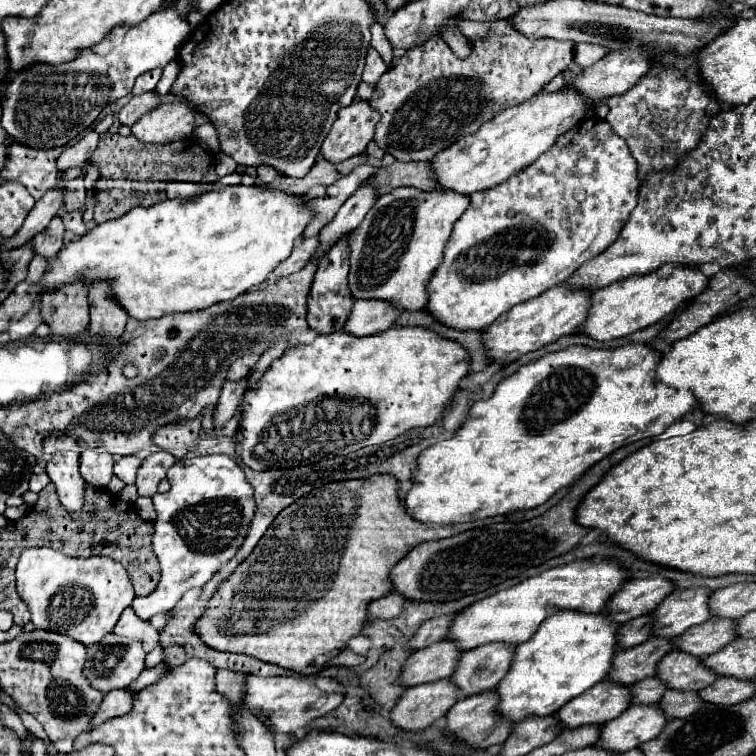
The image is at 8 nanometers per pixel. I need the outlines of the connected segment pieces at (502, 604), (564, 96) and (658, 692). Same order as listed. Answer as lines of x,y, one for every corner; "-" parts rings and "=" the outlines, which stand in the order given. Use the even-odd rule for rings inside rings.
575,560
571,564
563,564
551,570
545,570
537,576
531,576
507,590
501,590
489,598
467,606
461,614
455,614
455,620
449,626
447,640
451,640
457,650
471,650
491,642
505,642
509,646
519,646
527,642
539,624
555,612
575,610
583,614
597,614
603,610
607,600
619,590
625,582
625,570
619,568
615,560
=
563,88
553,94
535,94
527,102
503,110
489,122
485,122
477,132
463,136
449,148
441,150
433,160
429,160
431,174
437,182
437,192
453,190
457,194
473,194
479,190
489,190
495,184
505,182
509,176
517,174
527,164
535,162
545,150
549,150
555,140
577,126
595,104
587,104
581,94
571,88
=
647,678
647,680
633,684
629,690
629,696
631,696
631,702
635,704
653,704
653,702
659,702
665,690
667,688
659,684
657,678

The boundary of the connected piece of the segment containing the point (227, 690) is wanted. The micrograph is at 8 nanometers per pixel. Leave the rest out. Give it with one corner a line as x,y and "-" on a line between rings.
219,670
217,672
217,686
223,694
227,694
227,698
233,698
233,702
241,702
243,698
243,680
245,674
239,672
231,672
231,670

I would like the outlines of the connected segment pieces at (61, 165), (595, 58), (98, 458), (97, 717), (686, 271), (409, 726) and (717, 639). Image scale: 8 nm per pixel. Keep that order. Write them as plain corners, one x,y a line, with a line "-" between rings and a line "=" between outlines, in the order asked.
89,130
77,144
67,146
63,150
63,154
57,158
57,170
65,172
65,170
75,168
75,166
83,168
91,160
91,154
97,148
97,142
99,142
99,134
=
575,44
573,46
575,64
579,64
581,68
599,62
605,54
607,54
607,50
603,50
603,46
587,46
587,44
=
85,450
81,454
81,476
87,484
105,488
113,476
113,464
115,458
111,454
=
113,690
111,694
105,694
103,702
99,704
97,712
93,714
91,726
95,728
95,726
103,724
107,718
127,714
131,710
131,706
133,706
133,700
135,700
135,694
131,694
129,690
=
671,264
659,268
653,274
633,276
617,284
605,286
601,290
595,290
595,294
591,294
591,306
585,322
581,324
581,334
597,342
629,336
669,316
677,306
691,300
695,294
701,294
703,286
707,286
707,276
699,268
671,266
=
451,680
407,688
399,702
391,708
389,720
405,732
419,732
441,720
455,702
457,690
=
711,618
675,638
675,648
695,658
707,658
721,650
729,640
735,640
735,620

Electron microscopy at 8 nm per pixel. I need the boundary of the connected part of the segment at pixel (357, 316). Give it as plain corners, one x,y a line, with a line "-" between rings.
355,300
351,314
343,326
343,332
355,336
379,334
393,326
395,318
401,314
399,308
391,308
389,302
379,300

